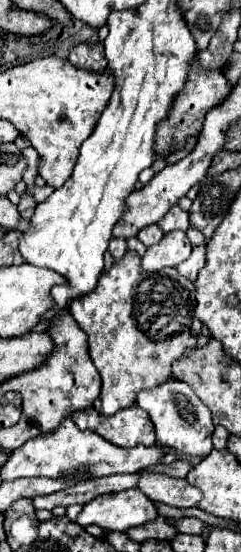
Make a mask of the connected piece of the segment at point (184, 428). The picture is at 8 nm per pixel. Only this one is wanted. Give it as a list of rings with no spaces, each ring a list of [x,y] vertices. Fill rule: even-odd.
[[[172,377],[170,381],[158,387],[140,391],[136,401],[150,415],[156,427],[156,439],[160,445],[172,447],[190,457],[206,457],[212,451],[214,423],[210,417],[210,409],[200,401],[200,397],[186,383]]]

